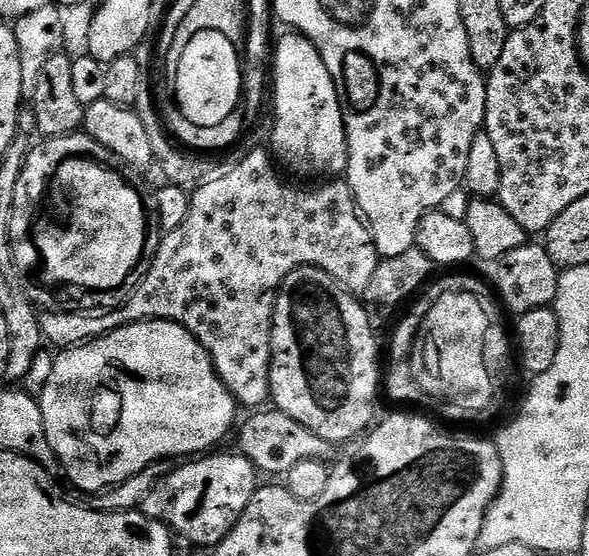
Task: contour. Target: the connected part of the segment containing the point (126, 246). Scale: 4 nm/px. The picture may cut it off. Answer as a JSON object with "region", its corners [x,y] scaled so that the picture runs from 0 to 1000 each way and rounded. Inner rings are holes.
{"region":[[[110,281],[100,291],[100,313],[88,318],[88,340],[102,347],[95,362],[102,369],[115,367],[115,392],[109,405],[81,405],[83,426],[73,433],[76,462],[81,466],[73,496],[95,513],[131,513],[136,520],[183,520],[190,505],[204,513],[224,491],[224,477],[238,469],[244,455],[244,439],[251,433],[251,390],[244,385],[244,362],[238,347],[204,311],[190,304],[177,304],[171,311],[143,311],[141,281]],[[190,419],[190,462],[175,455],[177,441],[170,424],[183,426]]]}

